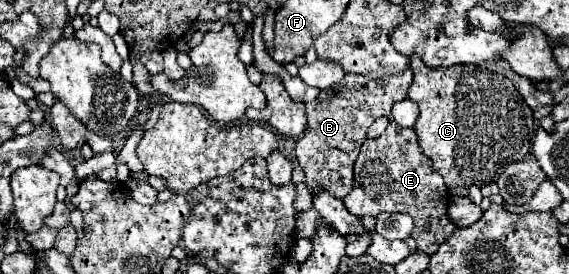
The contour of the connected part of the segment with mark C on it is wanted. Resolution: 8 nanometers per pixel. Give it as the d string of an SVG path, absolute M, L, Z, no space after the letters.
M418 55L410 57L410 67L414 81L408 99L420 109L414 129L422 151L432 159L452 195L468 195L472 185L494 183L506 165L532 151L536 135L532 109L510 79L484 65L428 67Z

